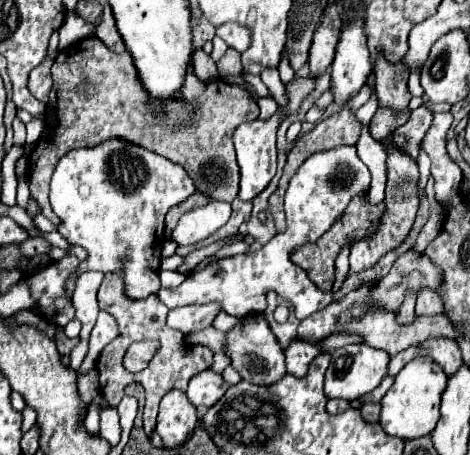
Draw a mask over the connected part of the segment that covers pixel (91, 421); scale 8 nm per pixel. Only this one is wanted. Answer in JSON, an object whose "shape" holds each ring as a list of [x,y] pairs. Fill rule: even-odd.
{"shape":[[[94,399],[94,403],[88,407],[88,415],[86,415],[86,421],[84,421],[86,429],[92,431],[94,435],[98,433],[98,419],[100,419],[98,417],[98,409],[100,409],[100,403],[102,403],[100,399]]]}

